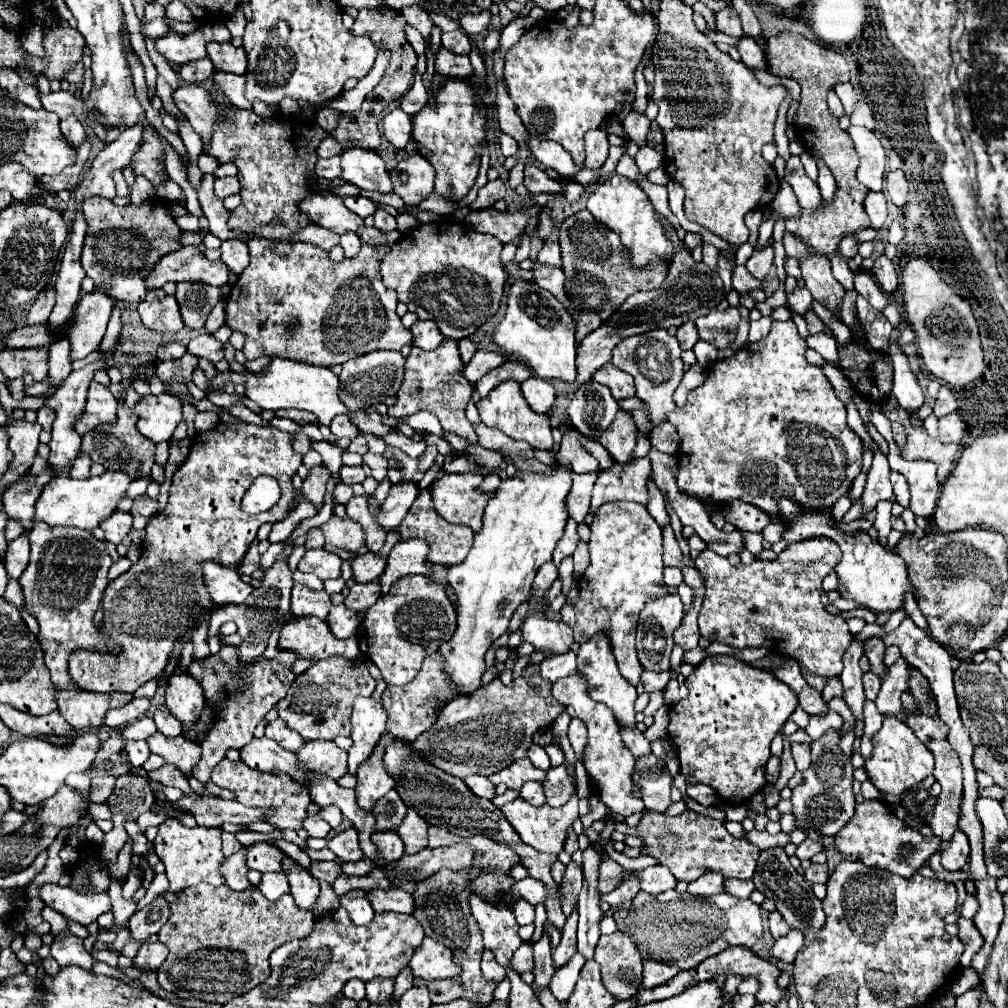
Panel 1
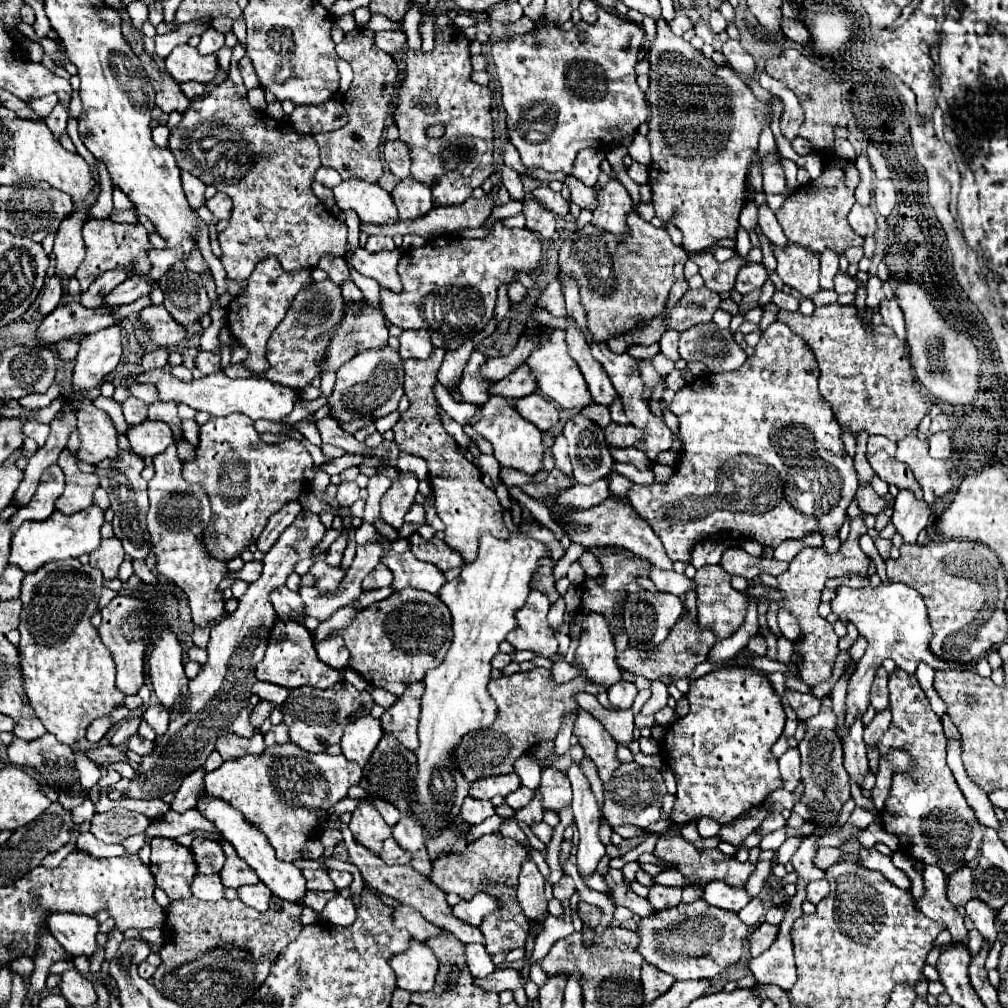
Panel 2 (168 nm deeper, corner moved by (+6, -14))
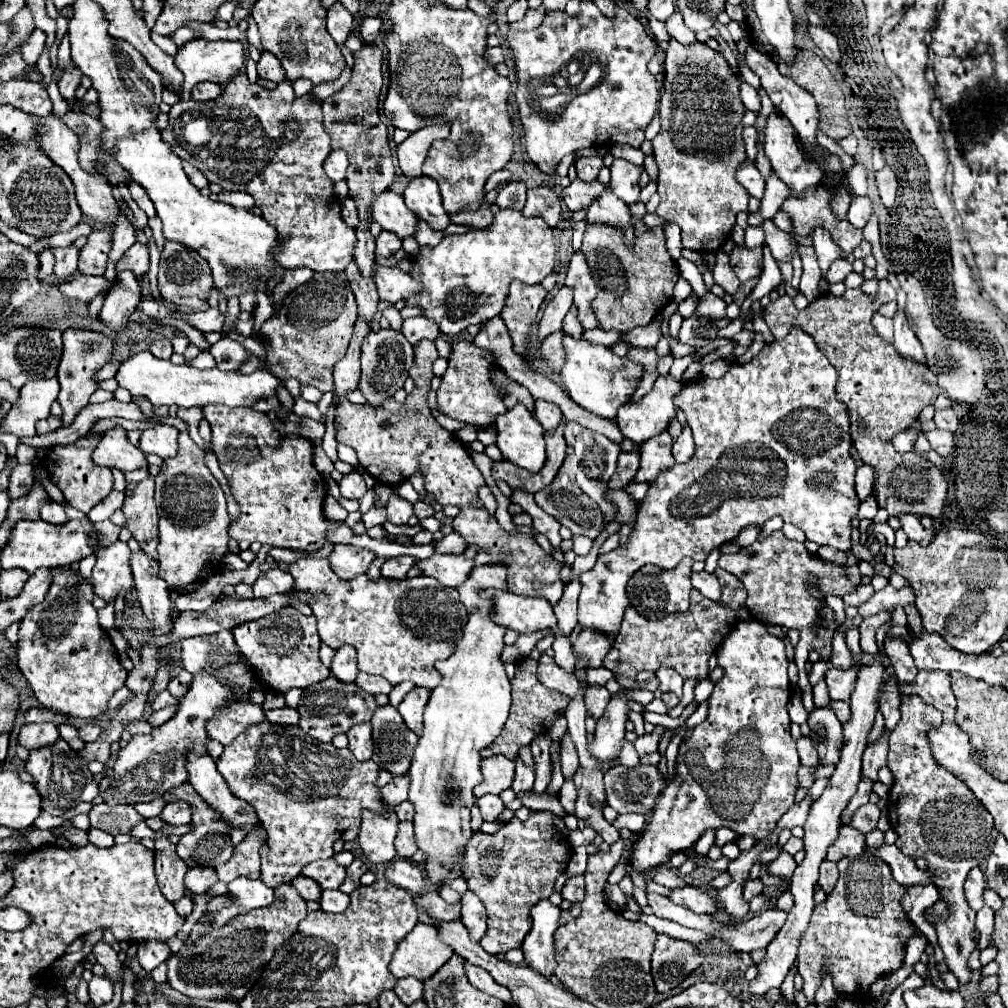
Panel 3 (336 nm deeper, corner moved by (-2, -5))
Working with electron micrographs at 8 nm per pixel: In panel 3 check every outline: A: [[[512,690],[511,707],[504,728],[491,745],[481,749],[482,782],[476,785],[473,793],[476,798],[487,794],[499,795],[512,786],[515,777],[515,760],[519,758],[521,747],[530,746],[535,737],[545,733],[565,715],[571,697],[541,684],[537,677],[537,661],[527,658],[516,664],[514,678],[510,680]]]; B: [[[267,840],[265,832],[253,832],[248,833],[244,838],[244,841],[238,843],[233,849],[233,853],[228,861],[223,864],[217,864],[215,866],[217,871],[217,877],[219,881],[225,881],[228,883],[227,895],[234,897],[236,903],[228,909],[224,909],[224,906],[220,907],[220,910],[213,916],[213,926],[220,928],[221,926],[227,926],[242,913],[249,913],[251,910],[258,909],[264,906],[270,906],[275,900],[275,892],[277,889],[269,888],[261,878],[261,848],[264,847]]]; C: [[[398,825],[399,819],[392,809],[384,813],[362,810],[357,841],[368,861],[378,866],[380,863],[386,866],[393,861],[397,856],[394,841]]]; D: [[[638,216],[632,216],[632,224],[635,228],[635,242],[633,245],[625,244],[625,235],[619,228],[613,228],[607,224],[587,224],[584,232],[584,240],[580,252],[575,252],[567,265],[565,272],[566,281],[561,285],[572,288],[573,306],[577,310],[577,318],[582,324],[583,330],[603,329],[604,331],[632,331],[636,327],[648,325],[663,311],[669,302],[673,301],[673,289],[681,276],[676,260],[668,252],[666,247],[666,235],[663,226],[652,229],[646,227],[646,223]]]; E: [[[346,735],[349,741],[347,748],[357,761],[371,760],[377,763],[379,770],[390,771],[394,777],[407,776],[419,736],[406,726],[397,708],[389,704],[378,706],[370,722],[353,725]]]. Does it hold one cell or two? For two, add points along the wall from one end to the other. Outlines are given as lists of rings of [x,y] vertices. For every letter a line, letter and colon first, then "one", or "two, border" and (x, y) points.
A: two, border (481, 758), (493, 754), (501, 754), (514, 761)
B: two, border (260, 878), (249, 878), (240, 875), (228, 883)
C: one
D: two, border (581, 251), (597, 287), (591, 306), (599, 326)
E: two, border (370, 722), (372, 729), (371, 759)

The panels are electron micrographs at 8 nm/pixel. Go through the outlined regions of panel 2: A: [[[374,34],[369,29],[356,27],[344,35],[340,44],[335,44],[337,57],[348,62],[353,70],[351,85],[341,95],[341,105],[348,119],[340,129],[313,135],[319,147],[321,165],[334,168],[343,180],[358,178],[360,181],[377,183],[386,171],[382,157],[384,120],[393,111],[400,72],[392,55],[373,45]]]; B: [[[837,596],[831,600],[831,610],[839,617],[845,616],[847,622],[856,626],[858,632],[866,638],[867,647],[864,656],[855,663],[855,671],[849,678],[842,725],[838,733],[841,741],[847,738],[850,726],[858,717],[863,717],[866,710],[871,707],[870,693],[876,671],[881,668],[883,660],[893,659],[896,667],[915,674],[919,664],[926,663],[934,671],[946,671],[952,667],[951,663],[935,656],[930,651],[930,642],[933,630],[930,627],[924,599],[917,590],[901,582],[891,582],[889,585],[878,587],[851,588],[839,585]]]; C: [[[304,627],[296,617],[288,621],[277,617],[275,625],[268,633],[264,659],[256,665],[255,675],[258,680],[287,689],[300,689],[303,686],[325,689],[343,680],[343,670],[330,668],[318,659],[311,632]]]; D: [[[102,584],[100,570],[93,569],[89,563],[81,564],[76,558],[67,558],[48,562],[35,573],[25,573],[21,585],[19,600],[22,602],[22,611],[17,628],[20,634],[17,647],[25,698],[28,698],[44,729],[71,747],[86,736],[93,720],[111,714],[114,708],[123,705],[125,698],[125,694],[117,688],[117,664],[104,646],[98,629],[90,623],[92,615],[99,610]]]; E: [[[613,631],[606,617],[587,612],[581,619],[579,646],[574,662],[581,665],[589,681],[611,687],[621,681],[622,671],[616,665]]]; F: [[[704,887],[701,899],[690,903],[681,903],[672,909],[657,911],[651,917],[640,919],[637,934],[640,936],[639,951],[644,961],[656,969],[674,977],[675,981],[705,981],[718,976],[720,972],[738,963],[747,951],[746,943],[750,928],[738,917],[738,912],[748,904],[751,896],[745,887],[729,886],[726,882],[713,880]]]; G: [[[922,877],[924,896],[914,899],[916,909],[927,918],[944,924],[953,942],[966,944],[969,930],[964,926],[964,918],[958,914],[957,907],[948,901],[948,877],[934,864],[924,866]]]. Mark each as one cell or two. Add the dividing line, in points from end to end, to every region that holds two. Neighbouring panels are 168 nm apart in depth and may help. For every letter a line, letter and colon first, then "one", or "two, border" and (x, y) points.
A: one
B: one
C: one
D: one
E: one
F: two, border (701, 899), (711, 905), (730, 909), (736, 913)
G: one

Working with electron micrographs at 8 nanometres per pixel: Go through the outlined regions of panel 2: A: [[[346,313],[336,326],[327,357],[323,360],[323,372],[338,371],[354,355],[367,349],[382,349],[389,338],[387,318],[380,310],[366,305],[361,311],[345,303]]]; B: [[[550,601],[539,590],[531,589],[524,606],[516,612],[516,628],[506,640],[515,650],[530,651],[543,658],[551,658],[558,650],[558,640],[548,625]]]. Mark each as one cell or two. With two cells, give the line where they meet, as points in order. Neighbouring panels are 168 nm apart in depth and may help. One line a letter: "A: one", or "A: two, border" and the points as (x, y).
A: one
B: one

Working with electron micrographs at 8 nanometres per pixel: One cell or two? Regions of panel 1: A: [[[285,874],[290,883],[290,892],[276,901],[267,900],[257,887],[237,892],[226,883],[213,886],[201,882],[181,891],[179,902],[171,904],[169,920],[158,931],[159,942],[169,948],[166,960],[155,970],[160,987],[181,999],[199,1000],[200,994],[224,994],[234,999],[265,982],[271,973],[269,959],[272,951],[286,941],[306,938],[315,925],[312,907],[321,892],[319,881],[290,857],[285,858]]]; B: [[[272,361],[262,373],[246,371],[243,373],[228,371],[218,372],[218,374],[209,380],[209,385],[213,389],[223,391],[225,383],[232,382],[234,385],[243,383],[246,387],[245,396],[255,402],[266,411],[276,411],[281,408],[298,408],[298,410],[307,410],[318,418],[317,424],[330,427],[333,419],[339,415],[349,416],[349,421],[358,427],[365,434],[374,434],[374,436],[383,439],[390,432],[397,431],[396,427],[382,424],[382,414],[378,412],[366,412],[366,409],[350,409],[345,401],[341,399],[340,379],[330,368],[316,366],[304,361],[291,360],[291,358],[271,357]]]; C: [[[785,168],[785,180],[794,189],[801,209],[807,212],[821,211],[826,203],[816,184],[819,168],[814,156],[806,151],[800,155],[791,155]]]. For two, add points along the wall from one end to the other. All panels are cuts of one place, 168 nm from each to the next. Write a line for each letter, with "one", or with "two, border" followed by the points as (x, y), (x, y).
A: two, border (289, 892), (291, 898), (299, 907), (311, 911)
B: one
C: two, border (799, 155), (805, 173), (815, 181)

